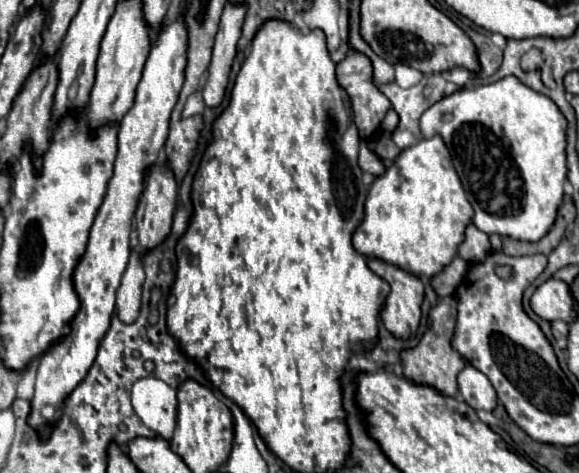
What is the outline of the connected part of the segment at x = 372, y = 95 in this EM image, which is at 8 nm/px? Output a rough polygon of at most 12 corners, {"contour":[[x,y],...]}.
{"contour":[[348,49],[336,65],[362,139],[378,131],[388,97],[372,83],[372,61]]}

